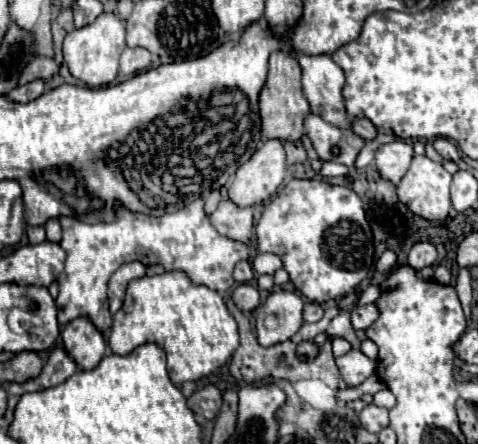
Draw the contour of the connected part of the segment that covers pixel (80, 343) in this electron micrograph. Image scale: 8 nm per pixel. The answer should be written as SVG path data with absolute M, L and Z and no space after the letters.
M80 316L68 322L62 330L62 340L64 340L66 352L84 370L96 368L106 354L104 336L88 316Z

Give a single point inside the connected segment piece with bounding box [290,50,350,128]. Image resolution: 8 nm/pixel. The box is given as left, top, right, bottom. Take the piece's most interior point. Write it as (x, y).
(322, 78)

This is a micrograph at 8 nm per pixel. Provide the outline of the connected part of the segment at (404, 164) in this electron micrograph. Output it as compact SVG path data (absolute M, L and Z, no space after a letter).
M394 140L390 144L380 146L376 150L376 156L378 156L376 166L378 166L380 176L384 180L390 180L392 184L398 184L410 166L414 150L412 150L410 142Z

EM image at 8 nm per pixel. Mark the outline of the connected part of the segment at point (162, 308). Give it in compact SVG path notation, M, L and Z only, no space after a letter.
M174 270L174 272L164 272L164 274L154 274L154 276L142 276L134 278L128 284L126 290L126 300L120 312L114 314L112 322L112 334L108 340L108 346L112 348L114 354L126 356L130 354L136 346L142 346L146 342L158 344L166 354L168 354L168 374L170 380L180 386L188 380L196 382L224 366L232 352L238 348L238 326L230 312L226 310L226 304L222 296L216 290L210 290L202 284L194 284L184 272Z

